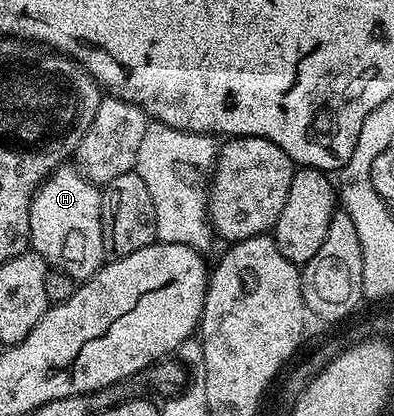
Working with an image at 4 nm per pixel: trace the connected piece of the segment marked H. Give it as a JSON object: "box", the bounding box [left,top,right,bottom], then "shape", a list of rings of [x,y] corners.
{"box":[29,164,104,280],"shape":[[[64,164],[43,180],[31,198],[29,208],[30,249],[47,261],[48,267],[60,270],[76,280],[94,276],[104,265],[103,229],[101,228],[100,187],[79,173],[74,165]]]}

